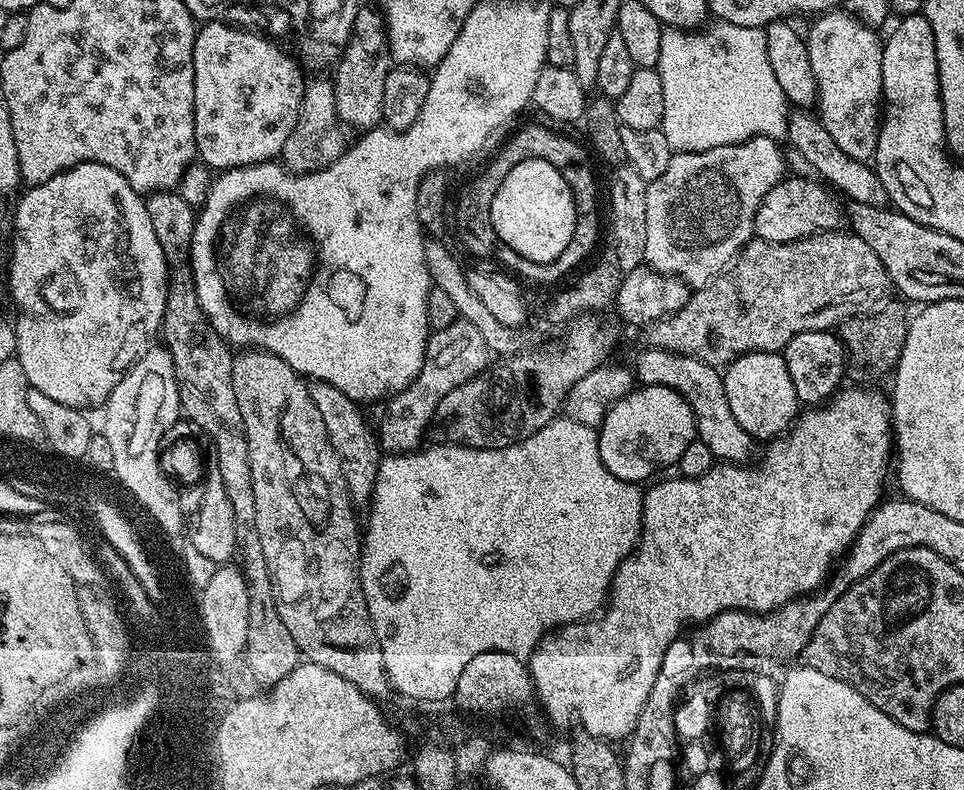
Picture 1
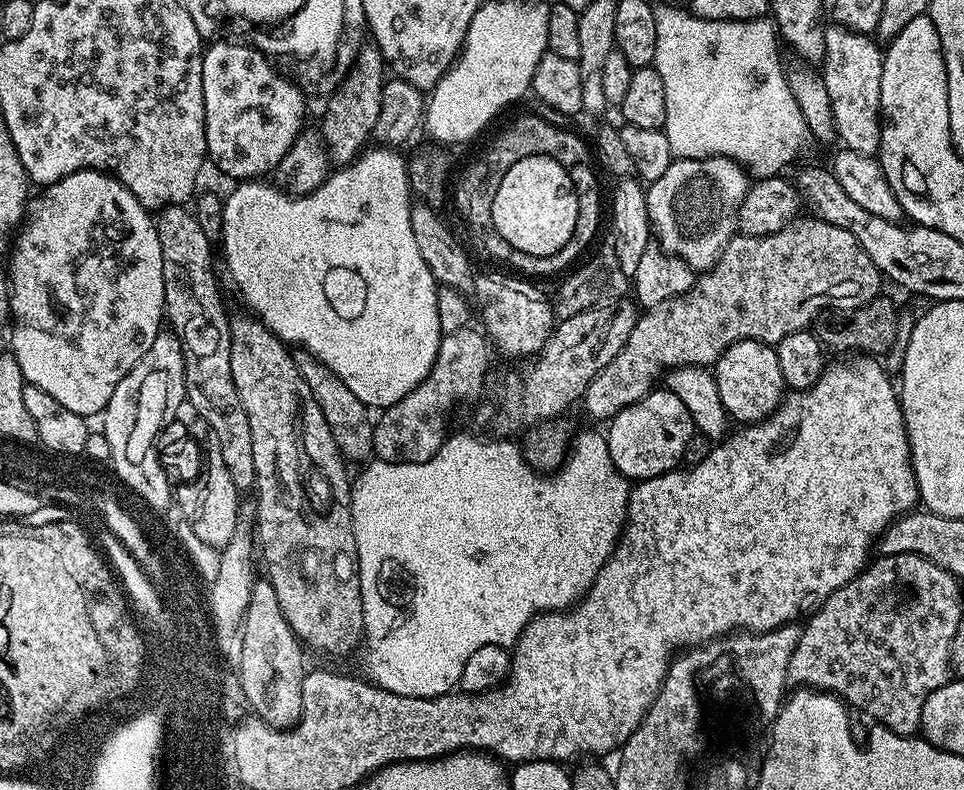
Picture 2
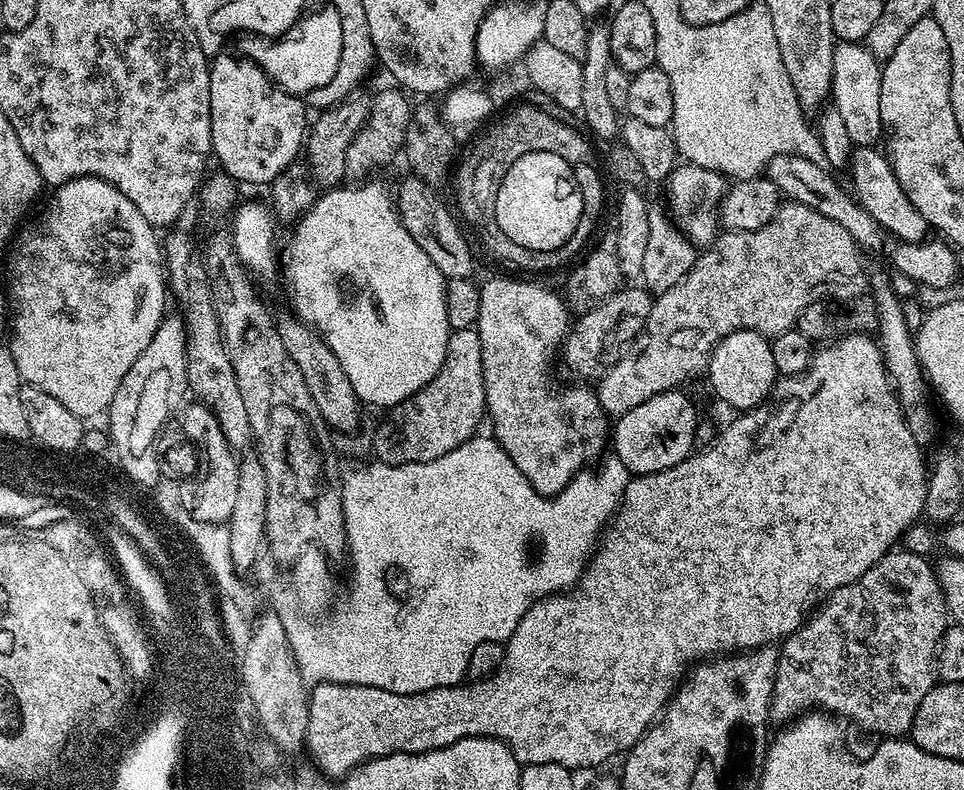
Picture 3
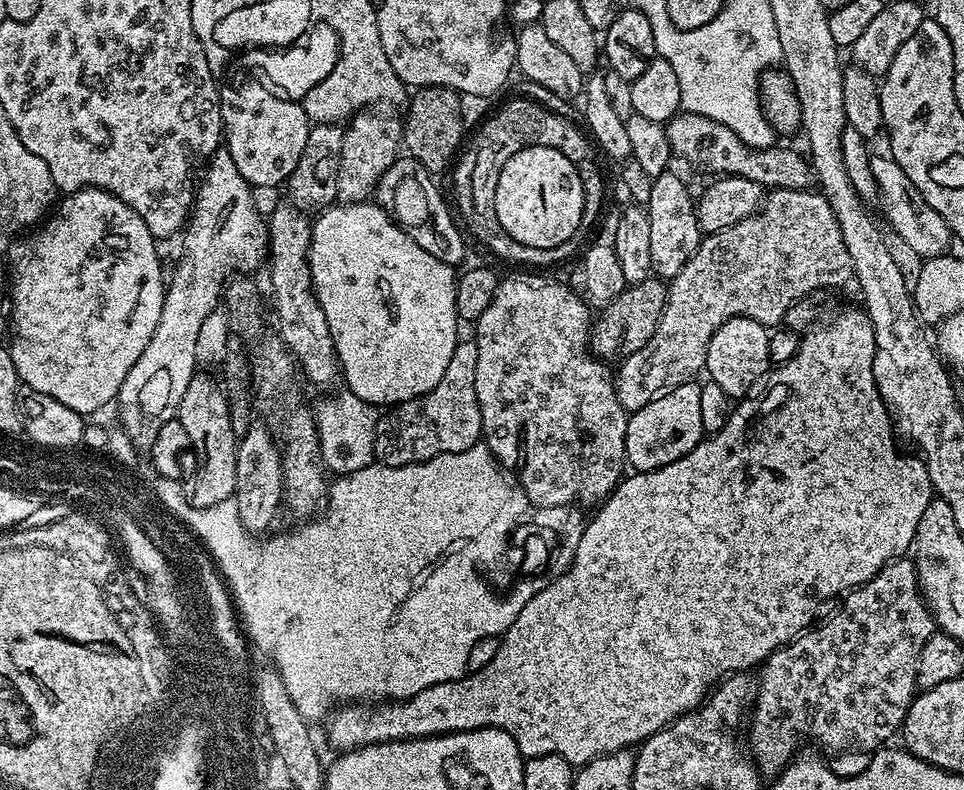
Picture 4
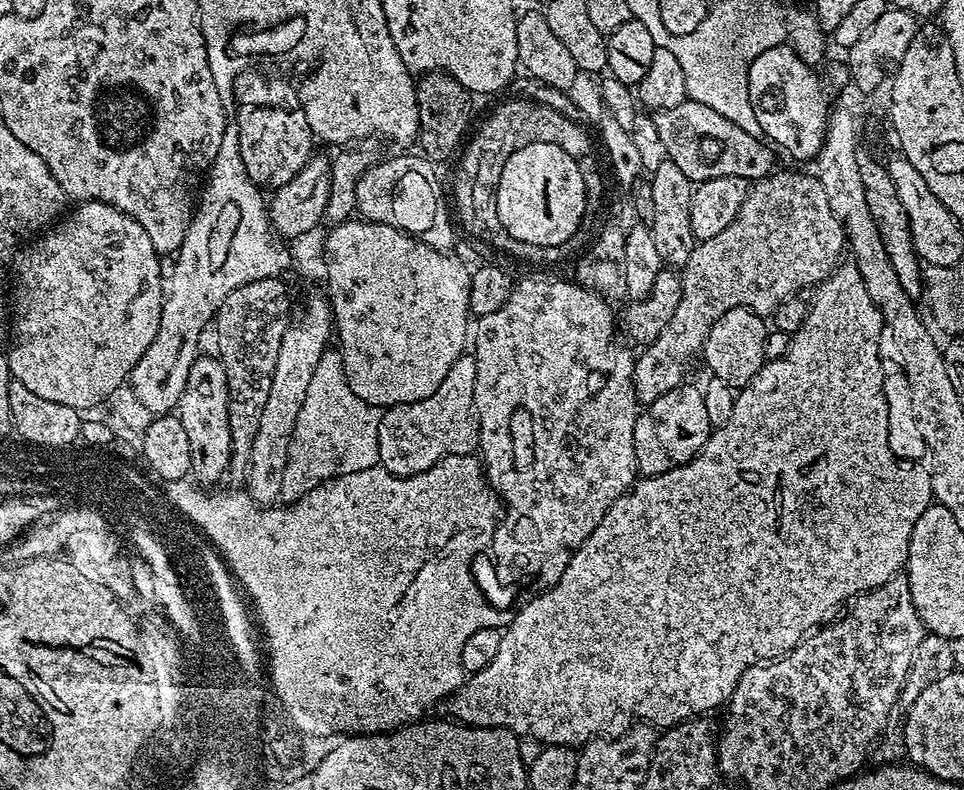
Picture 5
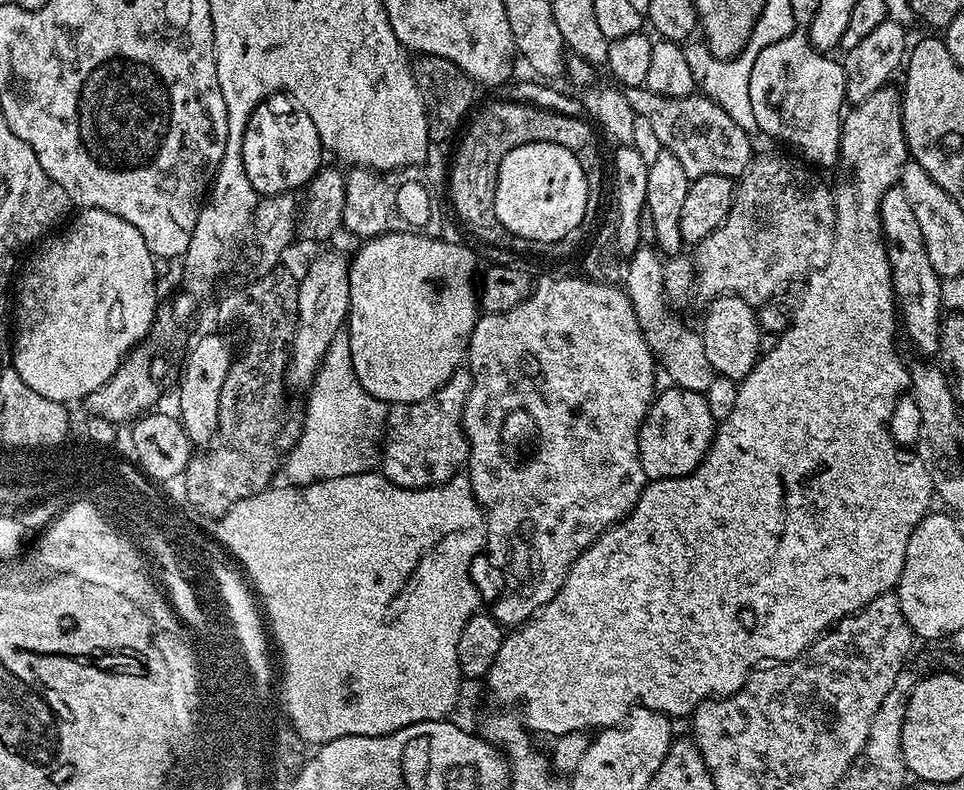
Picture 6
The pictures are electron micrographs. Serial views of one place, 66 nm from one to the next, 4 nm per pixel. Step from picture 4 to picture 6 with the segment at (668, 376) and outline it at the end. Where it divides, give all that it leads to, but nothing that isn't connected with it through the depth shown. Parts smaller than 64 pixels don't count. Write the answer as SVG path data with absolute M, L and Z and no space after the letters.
M757 155L744 169L726 222L722 222L722 226L718 226L718 230L714 230L714 234L710 234L702 243L695 245L697 293L701 292L707 298L737 296L753 306L766 304L777 295L779 288L786 287L800 275L803 277L813 267L812 259L831 245L836 227L833 189L828 189L811 172L811 167L800 164L784 156Z

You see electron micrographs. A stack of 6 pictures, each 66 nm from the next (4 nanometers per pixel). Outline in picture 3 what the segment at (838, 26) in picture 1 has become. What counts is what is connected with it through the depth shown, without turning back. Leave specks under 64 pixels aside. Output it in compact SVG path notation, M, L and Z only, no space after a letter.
M837 43L834 50L834 68L830 100L842 114L842 122L846 122L846 134L852 139L853 145L875 145L884 123L880 117L882 102L882 71L881 61L876 60L863 43Z

